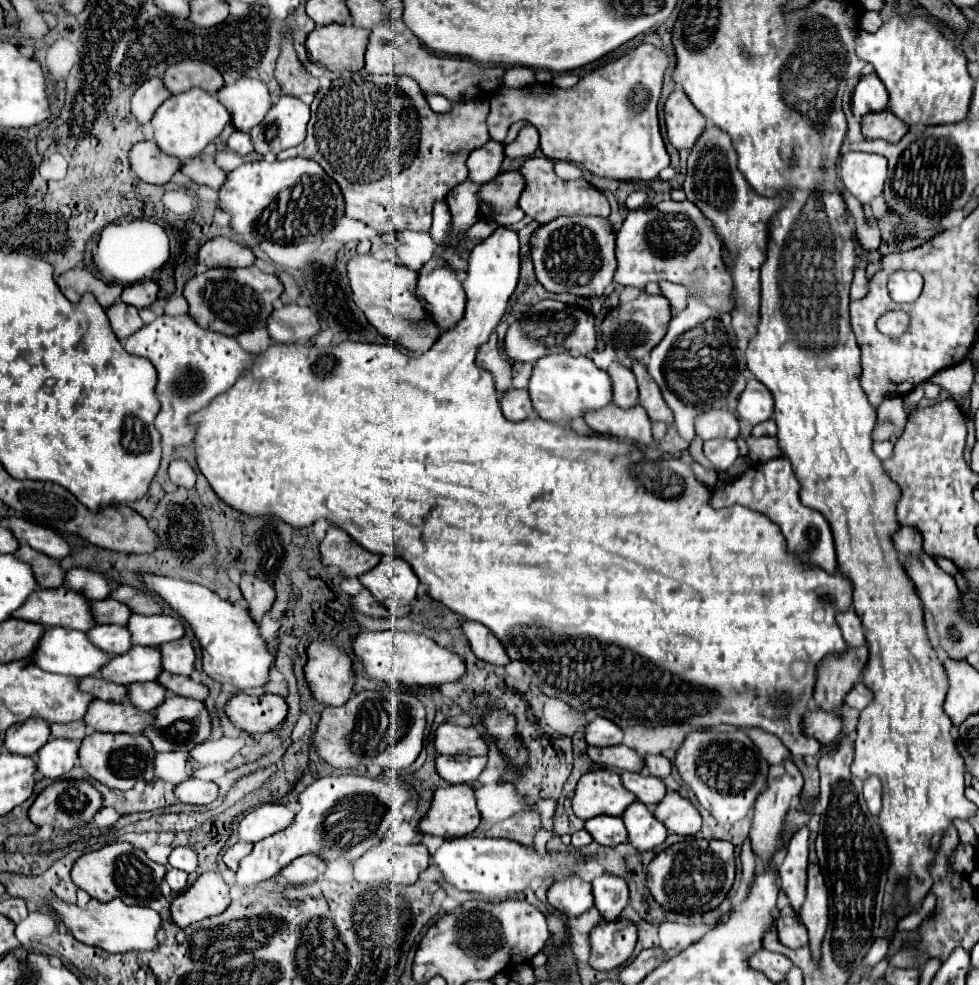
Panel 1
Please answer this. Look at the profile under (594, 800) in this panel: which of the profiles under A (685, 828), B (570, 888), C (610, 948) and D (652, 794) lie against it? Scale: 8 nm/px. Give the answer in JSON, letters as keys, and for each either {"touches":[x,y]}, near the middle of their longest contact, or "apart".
{"A":"apart","B":"apart","C":"apart","D":{"touches":[626,788]}}

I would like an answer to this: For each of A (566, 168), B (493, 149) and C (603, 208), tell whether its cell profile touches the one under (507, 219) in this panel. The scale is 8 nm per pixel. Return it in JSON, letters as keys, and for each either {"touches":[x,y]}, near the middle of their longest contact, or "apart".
{"A":"apart","B":{"touches":[491,179]},"C":{"touches":[521,193]}}

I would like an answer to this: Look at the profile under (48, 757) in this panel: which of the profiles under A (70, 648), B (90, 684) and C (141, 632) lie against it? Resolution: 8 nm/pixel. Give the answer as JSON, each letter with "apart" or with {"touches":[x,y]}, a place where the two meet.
{"A":"apart","B":"apart","C":"apart"}

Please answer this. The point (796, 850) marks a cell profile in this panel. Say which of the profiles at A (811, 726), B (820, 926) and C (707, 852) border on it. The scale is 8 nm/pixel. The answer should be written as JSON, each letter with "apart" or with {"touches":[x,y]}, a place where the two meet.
{"A":"apart","B":{"touches":[805,887]},"C":"apart"}

